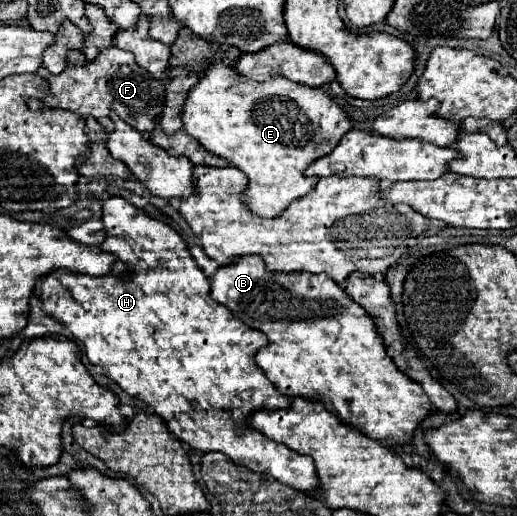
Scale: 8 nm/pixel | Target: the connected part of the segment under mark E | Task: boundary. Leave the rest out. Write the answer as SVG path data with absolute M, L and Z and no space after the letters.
M223 62L209 64L201 80L189 90L181 110L181 120L183 130L197 138L197 142L201 142L205 150L223 156L229 164L239 168L249 178L247 188L241 192L241 200L253 210L255 216L261 218L279 216L293 200L311 192L317 184L317 178L303 176L303 170L313 160L329 154L339 144L341 136L351 130L345 112L321 88L295 84L289 78L281 78L279 74L259 84L237 74L235 68Z

